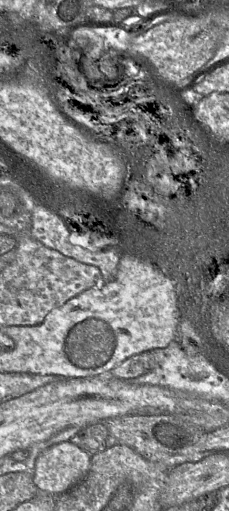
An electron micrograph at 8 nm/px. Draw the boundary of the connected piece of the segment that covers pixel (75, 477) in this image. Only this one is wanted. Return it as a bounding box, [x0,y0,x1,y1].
[33,441,92,495]

